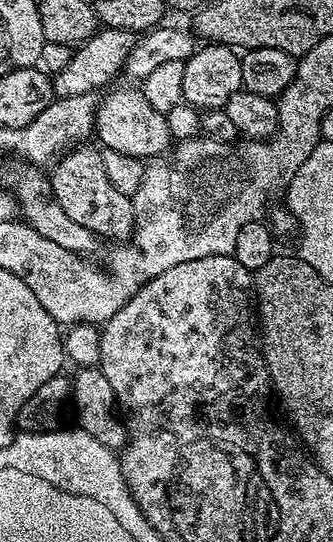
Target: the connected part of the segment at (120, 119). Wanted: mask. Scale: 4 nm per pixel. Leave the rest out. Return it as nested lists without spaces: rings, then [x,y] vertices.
[[[122,86],[103,93],[94,111],[94,134],[105,149],[124,152],[124,156],[136,156],[143,160],[154,160],[171,149],[172,139],[166,123],[166,115],[156,112],[148,100],[144,100],[141,89]]]

